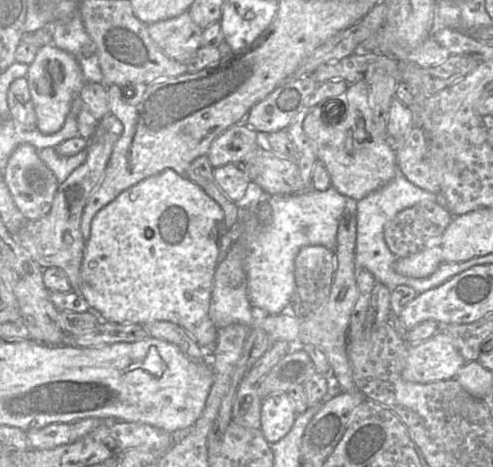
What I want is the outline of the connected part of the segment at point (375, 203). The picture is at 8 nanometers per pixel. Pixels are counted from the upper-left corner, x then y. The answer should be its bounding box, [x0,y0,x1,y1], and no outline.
[355,173,473,293]

